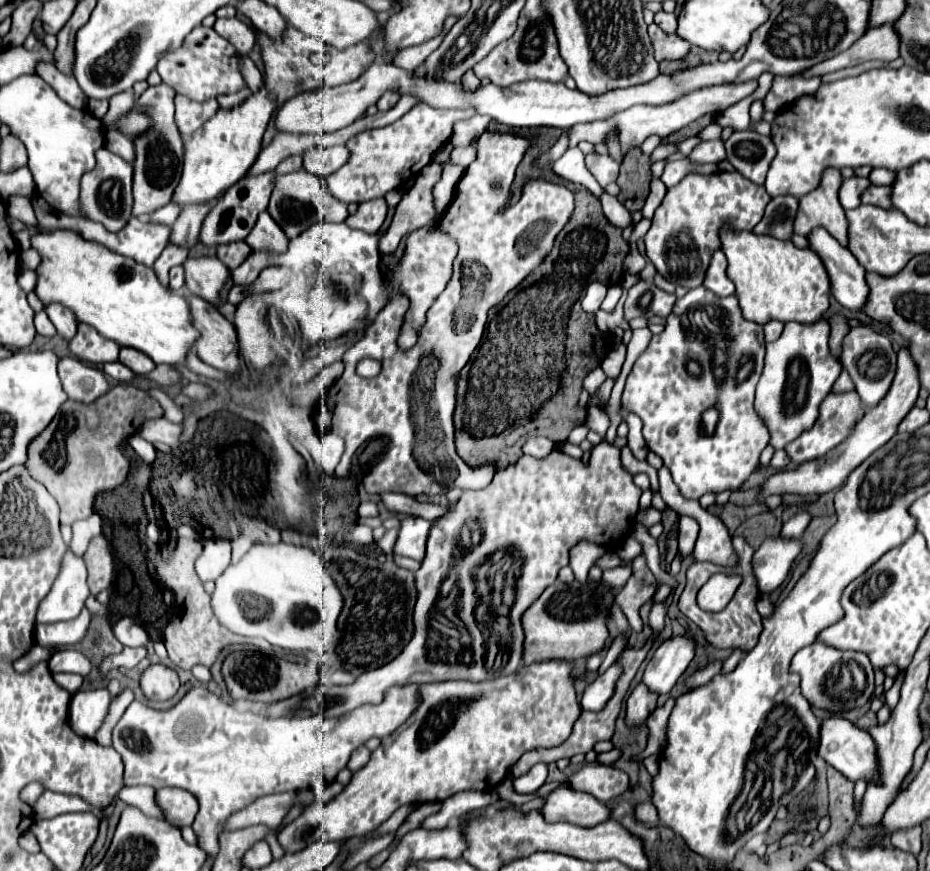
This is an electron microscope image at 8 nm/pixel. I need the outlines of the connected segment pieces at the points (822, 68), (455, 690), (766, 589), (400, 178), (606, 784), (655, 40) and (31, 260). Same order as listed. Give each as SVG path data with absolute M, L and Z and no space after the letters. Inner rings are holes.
M886 23L886 25L878 25L874 29L868 29L850 49L838 53L836 57L814 65L812 69L804 71L804 77L812 77L812 75L826 75L830 71L842 69L842 67L852 67L870 59L884 59L884 61L894 61L896 57L900 57L898 53L898 45L900 45L900 37L898 31L894 29L894 23Z
M542 661L530 667L520 667L508 677L486 683L444 681L420 685L422 705L414 711L414 715L392 735L382 739L382 745L372 751L370 761L352 775L352 781L334 801L320 807L318 803L312 803L298 819L294 819L282 829L282 833L278 833L278 843L286 853L294 853L312 841L340 841L360 837L372 829L378 829L398 807L406 803L444 801L458 791L496 787L526 751L538 747L556 747L566 741L566 737L570 737L572 727L580 717L574 681L570 679L572 667L574 663L566 661ZM442 717L450 719L444 723Z
M770 537L754 553L754 577L762 593L772 593L786 579L792 561L800 553L802 543L798 539Z
M426 103L414 105L410 113L402 115L398 121L380 127L380 129L368 129L362 131L358 137L350 139L346 147L350 149L352 157L346 165L342 165L336 173L326 177L326 187L330 193L346 203L362 203L374 197L384 197L388 191L398 189L404 181L414 177L410 167L426 167L432 159L432 153L442 147L450 135L452 125L460 119L472 117L474 111L450 111L450 109L434 109Z
M588 763L570 775L568 783L578 791L594 795L596 799L612 799L628 789L628 775L612 765Z
M654 23L648 27L648 33L650 33L652 45L654 45L654 57L656 57L656 61L682 59L688 53L688 49L690 49L688 41L682 41L682 37L678 37L678 35L664 33Z
M36 249L22 251L22 255L20 255L20 265L22 265L22 269L38 269L40 263L42 263L42 257L36 253Z

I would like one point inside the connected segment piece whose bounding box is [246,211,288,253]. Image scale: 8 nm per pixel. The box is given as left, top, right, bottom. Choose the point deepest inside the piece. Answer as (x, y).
(266, 234)

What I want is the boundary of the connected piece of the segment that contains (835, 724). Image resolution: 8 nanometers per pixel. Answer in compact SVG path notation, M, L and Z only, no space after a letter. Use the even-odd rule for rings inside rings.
M834 717L834 719L826 719L822 721L822 729L820 729L820 749L818 749L820 757L830 763L834 769L838 769L844 777L848 777L850 781L866 781L866 783L874 783L874 785L882 785L882 779L878 777L878 757L876 757L876 745L874 739L870 737L870 733L858 729L856 725L852 725L846 719Z

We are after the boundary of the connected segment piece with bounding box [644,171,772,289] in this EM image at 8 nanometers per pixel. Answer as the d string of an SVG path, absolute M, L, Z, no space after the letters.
M722 171L714 175L688 173L678 185L670 187L662 205L652 217L652 227L644 237L646 255L658 273L674 285L694 289L702 285L710 257L720 249L722 229L750 231L764 215L764 207L772 197L764 187L752 185L738 171Z

